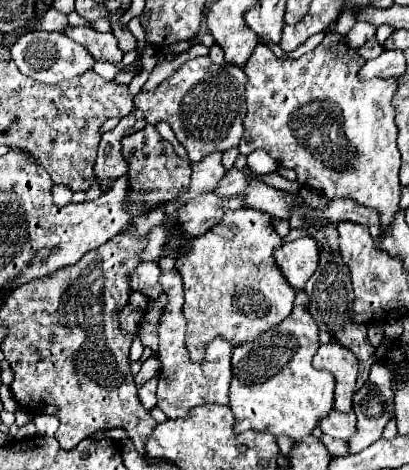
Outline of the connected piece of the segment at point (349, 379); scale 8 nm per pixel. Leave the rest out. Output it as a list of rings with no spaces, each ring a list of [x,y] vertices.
[[[328,343],[320,345],[312,363],[316,369],[326,369],[334,375],[334,409],[340,413],[348,413],[352,409],[352,395],[358,377],[356,357],[352,357],[352,353],[340,343]]]

